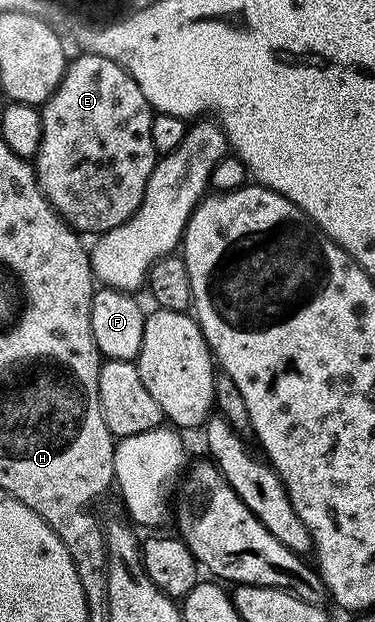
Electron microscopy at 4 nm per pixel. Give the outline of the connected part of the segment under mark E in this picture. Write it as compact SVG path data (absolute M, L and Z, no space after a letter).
M86 52L79 56L67 62L58 87L40 109L44 130L34 158L34 168L40 190L64 224L80 235L99 235L126 223L142 203L146 183L158 160L150 139L154 110L146 95L142 95L142 87L138 87L138 83L134 83L132 76L114 63L114 59Z

